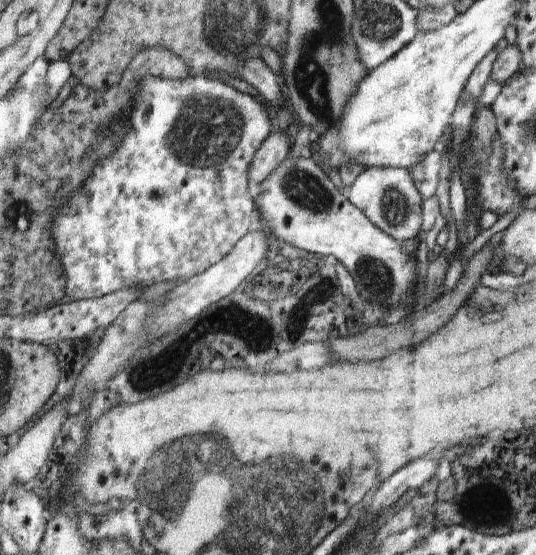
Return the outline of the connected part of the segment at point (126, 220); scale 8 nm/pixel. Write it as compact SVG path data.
M207 74L189 75L184 79L170 79L169 77L156 77L153 75L146 76L139 84L137 94L134 96L133 108L130 112L129 124L126 135L122 136L122 142L118 144L117 151L113 151L106 159L103 159L101 163L97 163L94 166L94 171L87 175L85 183L82 184L80 191L75 193L66 203L62 204L62 207L58 208L58 213L52 220L53 224L50 226L50 233L52 234L52 240L54 242L54 248L58 254L59 260L62 264L63 272L67 275L67 296L71 301L80 301L83 299L98 299L102 296L109 295L115 291L121 291L122 289L128 289L129 287L135 287L140 285L141 287L148 287L156 282L175 282L175 280L183 280L183 278L191 278L193 275L198 275L200 272L206 270L219 263L248 233L249 226L254 218L256 218L256 206L253 199L253 191L249 188L250 171L253 164L254 156L259 151L259 146L265 142L265 138L270 136L271 122L269 122L269 114L265 110L263 104L259 104L255 98L251 98L249 94L243 94L243 92L236 90L225 82L221 82L217 79L211 79L207 77Z

